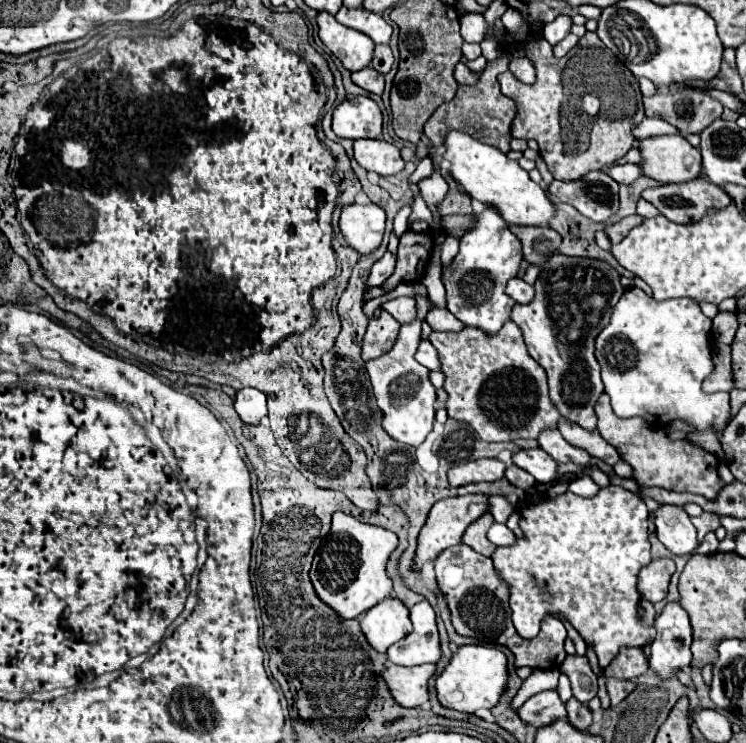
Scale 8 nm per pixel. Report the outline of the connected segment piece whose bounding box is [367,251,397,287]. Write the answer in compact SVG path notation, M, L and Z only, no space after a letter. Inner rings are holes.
M387 251L387 253L371 267L371 275L369 275L367 285L369 285L369 287L379 287L379 285L395 271L395 265L397 265L395 253L389 253L389 251Z

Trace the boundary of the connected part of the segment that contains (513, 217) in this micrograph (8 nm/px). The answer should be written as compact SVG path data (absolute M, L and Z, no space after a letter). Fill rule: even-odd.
M449 131L445 137L443 157L451 163L451 175L459 183L459 187L473 199L493 205L501 211L503 219L511 225L547 225L549 219L557 215L555 203L549 199L543 187L533 183L525 169L519 167L517 161L509 161L501 151L491 145L479 143L467 133Z

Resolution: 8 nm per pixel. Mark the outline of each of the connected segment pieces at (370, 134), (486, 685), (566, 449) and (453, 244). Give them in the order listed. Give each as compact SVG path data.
M369 97L345 99L333 111L333 133L347 139L379 139L383 115Z
M463 645L457 653L453 653L451 663L437 677L435 687L441 705L463 713L475 713L483 707L493 709L499 703L499 699L507 691L507 679L507 655L501 649L487 645Z
M557 429L543 431L537 441L539 441L539 447L547 451L557 463L575 463L575 465L591 463L591 455L585 449L573 447L571 443L567 443Z
M449 235L449 237L443 241L443 245L441 245L441 259L443 259L445 269L453 263L453 259L455 259L457 251L459 251L459 237Z

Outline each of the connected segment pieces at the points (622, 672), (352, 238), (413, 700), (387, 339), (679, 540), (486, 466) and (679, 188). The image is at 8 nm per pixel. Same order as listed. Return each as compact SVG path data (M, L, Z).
M621 647L621 655L605 667L607 677L615 679L635 679L639 675L645 675L649 669L649 657L645 655L643 647Z
M373 203L349 205L339 219L339 231L359 255L371 255L383 241L385 211Z
M389 665L383 671L383 679L393 695L393 699L401 707L421 707L429 701L429 679L435 673L435 665L415 665L415 667L401 667Z
M381 309L381 315L369 321L369 327L363 339L363 359L369 361L385 355L385 351L389 351L389 347L393 347L395 343L399 327L401 325L385 309Z
M661 505L655 511L655 527L659 541L673 555L693 555L697 549L697 531L683 511L677 505Z
M475 459L463 465L457 465L449 471L449 483L453 487L461 487L477 481L497 481L503 479L505 463L499 459Z
M695 179L683 185L657 185L641 193L643 199L651 201L661 215L675 223L699 221L709 207L729 205L729 195L707 179Z

